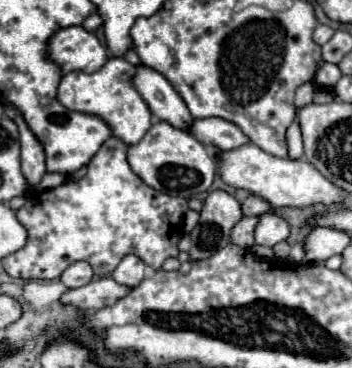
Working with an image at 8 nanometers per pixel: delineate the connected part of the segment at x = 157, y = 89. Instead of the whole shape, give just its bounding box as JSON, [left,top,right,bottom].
[133,66,195,130]

